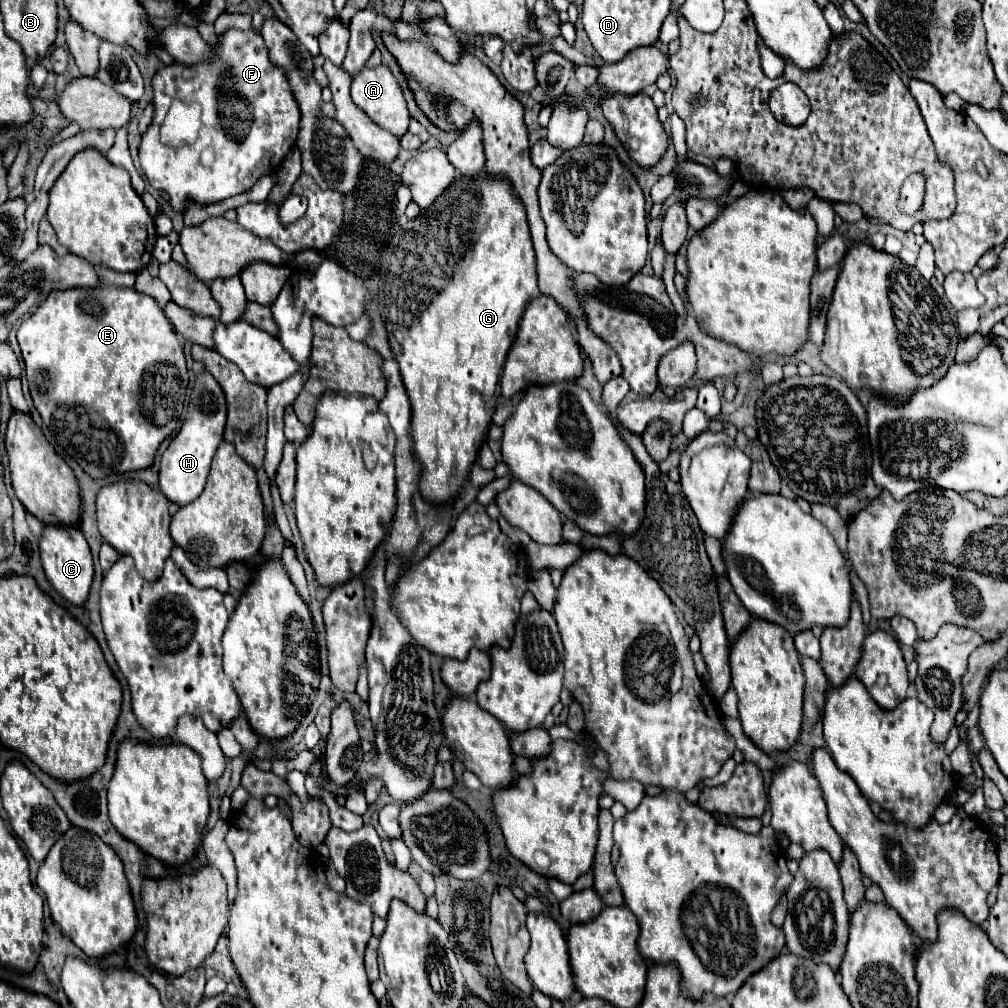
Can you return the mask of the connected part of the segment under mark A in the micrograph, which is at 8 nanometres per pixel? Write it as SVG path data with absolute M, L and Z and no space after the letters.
M379 65L375 69L363 69L351 83L351 99L353 103L367 113L367 117L379 125L381 129L389 131L395 137L401 137L409 131L409 111L403 99L403 93L399 89L399 85L395 83L395 77L391 75L391 71L385 65Z

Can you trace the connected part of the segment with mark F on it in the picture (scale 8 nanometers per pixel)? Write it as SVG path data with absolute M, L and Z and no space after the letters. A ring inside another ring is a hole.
M229 29L225 35L219 37L219 45L215 45L213 49L215 49L215 61L195 65L195 75L191 79L183 77L185 67L181 63L157 71L153 79L155 115L151 127L147 129L139 145L139 161L141 161L141 169L149 179L149 185L155 187L157 191L165 191L169 197L169 205L179 213L185 213L187 203L211 205L251 189L259 177L273 173L275 163L285 159L285 155L289 153L289 149L293 149L297 139L299 107L289 91L289 81L285 71L269 61L269 53L263 43L263 37L255 31ZM173 99L199 101L199 105L203 107L203 115L201 115L203 125L199 129L197 141L193 145L183 145L179 149L169 147L159 139L159 127Z

